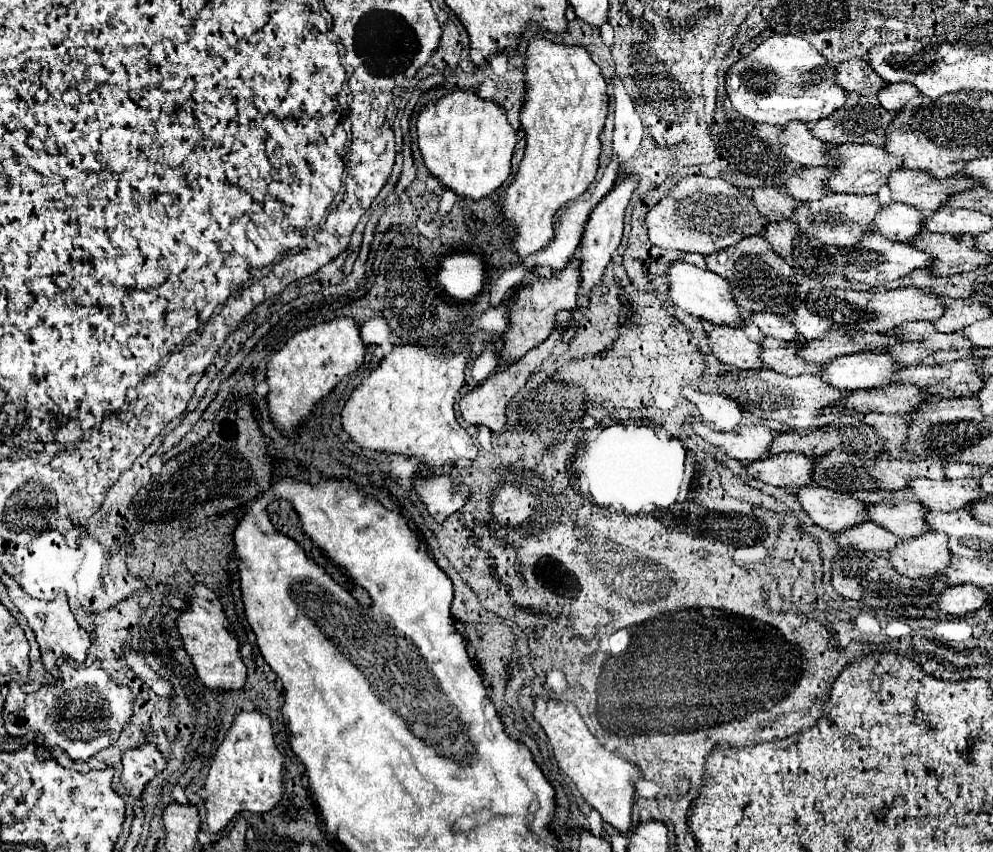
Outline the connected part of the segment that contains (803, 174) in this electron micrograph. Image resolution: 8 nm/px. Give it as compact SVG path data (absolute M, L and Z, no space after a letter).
M811 167L811 169L801 169L797 171L795 177L785 185L787 193L795 201L817 201L823 199L825 195L831 193L831 189L825 189L825 181L833 177L833 171L827 167Z

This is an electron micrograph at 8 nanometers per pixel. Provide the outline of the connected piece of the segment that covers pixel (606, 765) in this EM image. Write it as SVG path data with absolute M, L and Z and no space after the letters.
M535 697L533 719L543 727L545 735L551 739L551 749L559 769L571 777L571 781L577 785L583 799L595 811L599 811L605 823L613 825L621 833L627 833L631 829L631 807L633 807L633 795L635 795L635 787L631 779L641 775L639 767L629 763L627 759L617 757L615 753L609 753L589 733L577 707L569 701L543 701Z

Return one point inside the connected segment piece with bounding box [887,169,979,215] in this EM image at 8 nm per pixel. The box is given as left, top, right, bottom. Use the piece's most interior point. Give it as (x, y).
(927, 193)

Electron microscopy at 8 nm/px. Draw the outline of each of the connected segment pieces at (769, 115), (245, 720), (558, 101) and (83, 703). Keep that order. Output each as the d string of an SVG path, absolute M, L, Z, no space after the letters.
M773 35L727 73L727 95L735 111L757 123L785 127L791 121L819 121L841 109L847 101L843 87L835 83L833 65L803 37Z
M241 711L235 717L225 741L219 745L215 761L205 779L207 827L211 833L223 831L239 811L267 813L283 797L283 755L275 747L271 721L257 711Z
M543 37L533 39L533 43L529 43L527 47L525 79L527 79L527 97L521 109L521 125L527 133L525 135L527 147L515 181L503 191L497 203L503 215L513 221L511 229L517 233L513 245L519 257L527 257L543 249L553 239L553 219L557 211L567 207L573 199L581 197L587 191L589 183L595 179L601 155L599 133L603 129L607 115L605 79L601 75L601 69L593 63L593 59L583 47L557 45Z
M97 661L85 671L83 693L79 693L79 697L43 697L41 689L26 694L19 685L11 681L3 707L7 733L12 737L24 737L25 729L39 731L45 737L44 746L57 745L65 749L75 761L87 761L101 749L107 749L111 743L115 743L121 731L131 721L135 695L131 693L131 689L127 689L127 685L115 683Z

